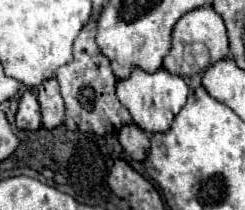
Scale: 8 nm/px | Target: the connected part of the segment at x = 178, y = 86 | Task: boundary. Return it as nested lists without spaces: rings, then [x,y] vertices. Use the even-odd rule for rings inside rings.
[[[134,70],[130,78],[120,80],[116,84],[116,94],[120,102],[128,108],[128,112],[134,118],[134,124],[140,130],[148,134],[160,134],[160,132],[168,132],[168,128],[172,126],[172,120],[176,118],[180,108],[186,104],[188,86],[180,76],[174,76],[166,70],[158,70],[154,74],[148,74],[144,70]]]

